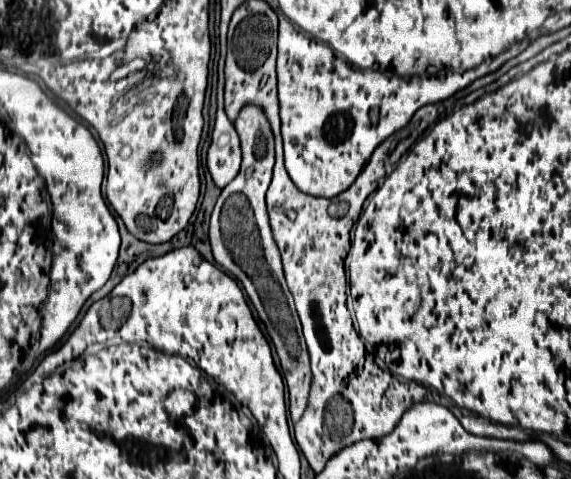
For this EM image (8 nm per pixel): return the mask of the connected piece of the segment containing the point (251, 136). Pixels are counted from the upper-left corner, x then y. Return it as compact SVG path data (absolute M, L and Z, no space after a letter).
M245 104L241 108L235 120L235 128L241 138L243 162L239 174L229 182L229 186L223 188L215 204L215 210L211 214L211 224L209 224L209 240L211 240L215 262L223 266L229 274L237 276L249 300L257 308L257 314L265 324L267 334L271 336L271 342L281 360L281 370L285 372L285 382L289 386L291 418L293 422L299 422L309 402L313 374L311 374L305 338L301 334L301 322L295 312L291 292L283 278L281 256L275 246L275 240L271 238L269 218L265 210L265 192L269 188L273 166L275 166L273 130L265 110L257 104Z

